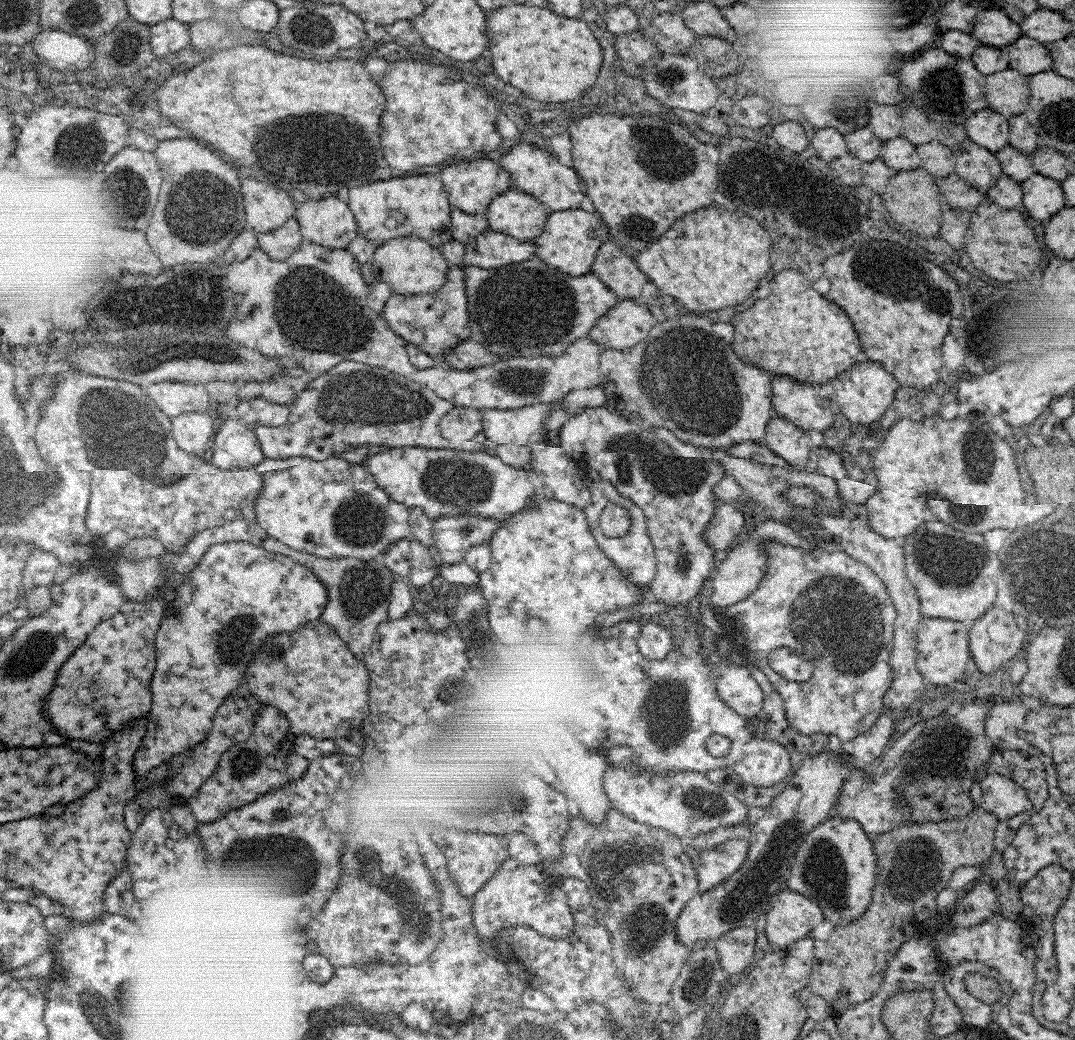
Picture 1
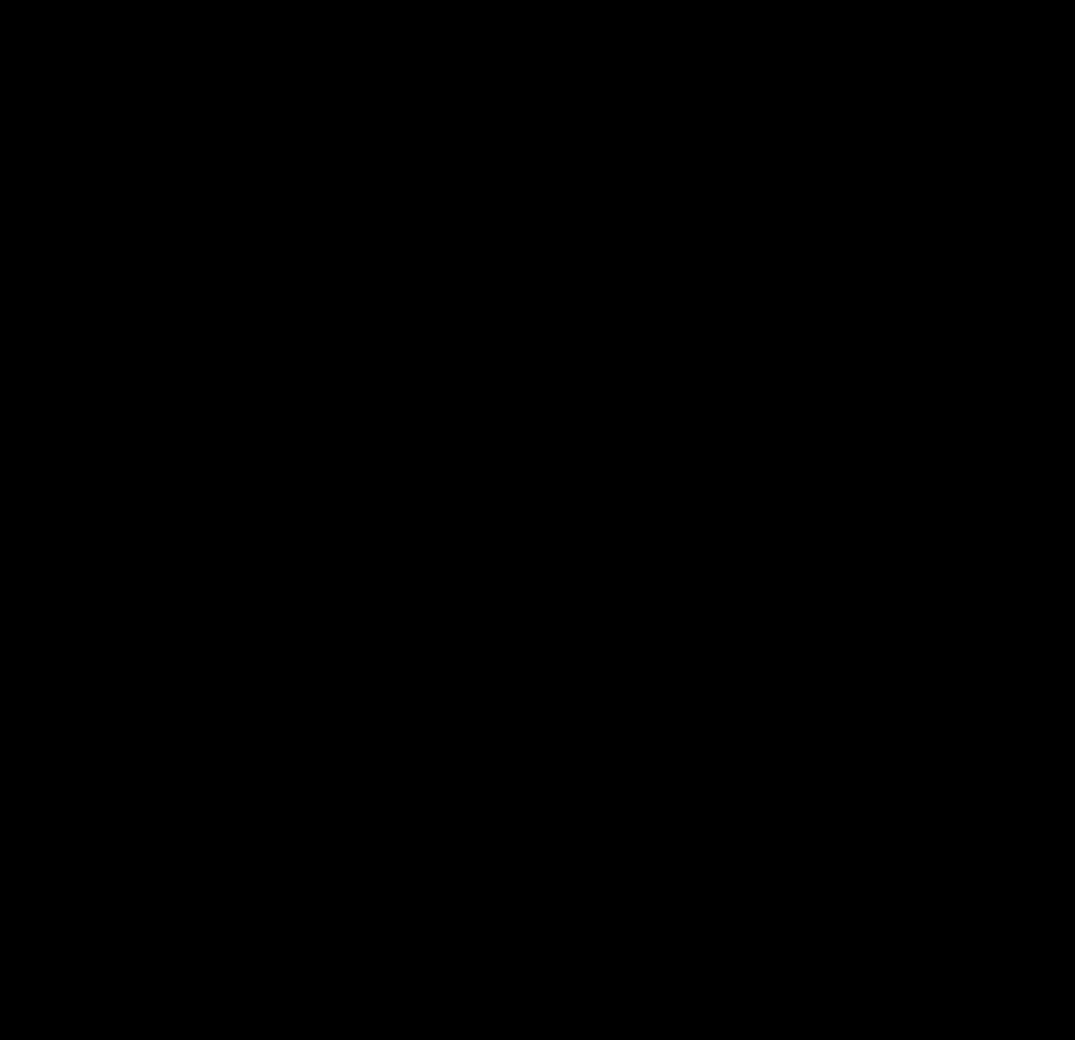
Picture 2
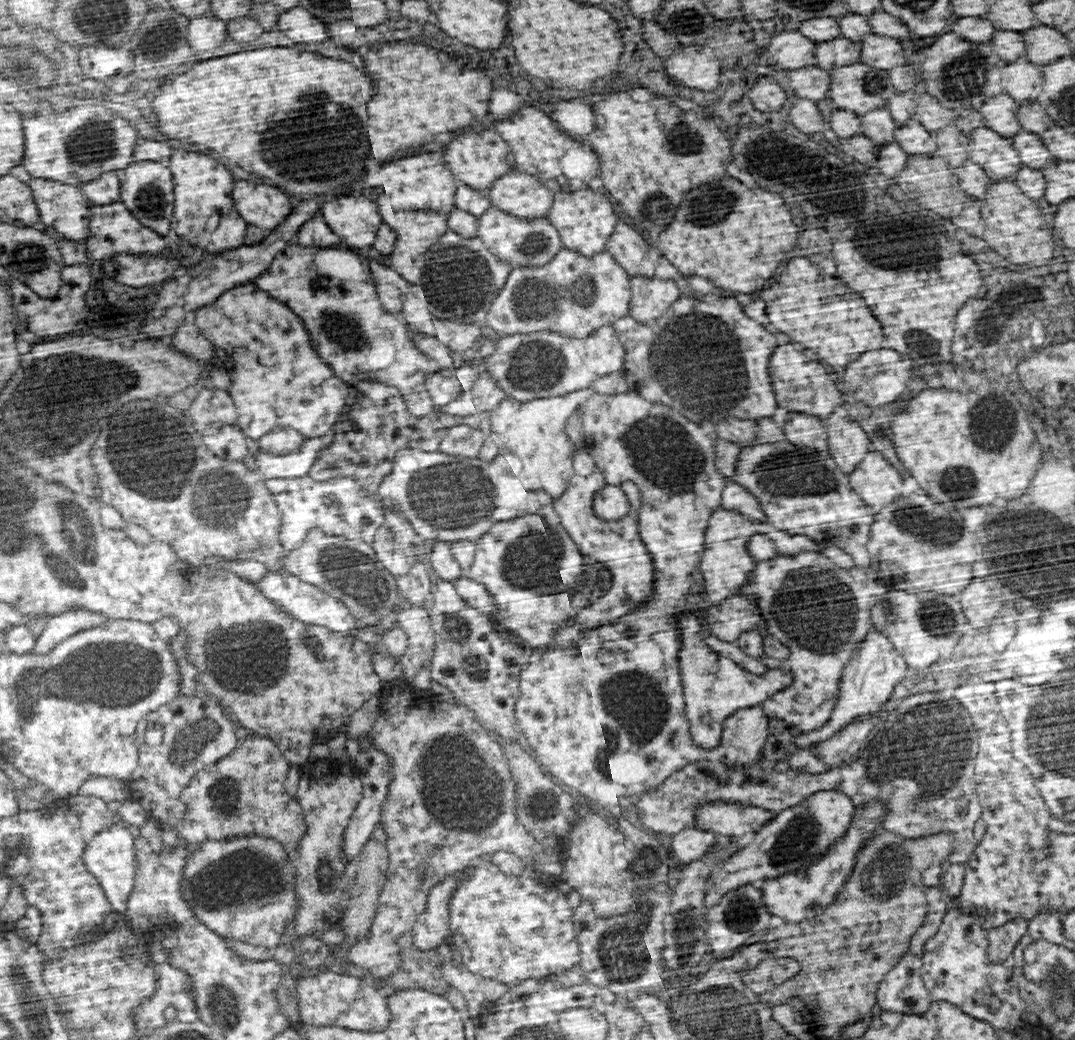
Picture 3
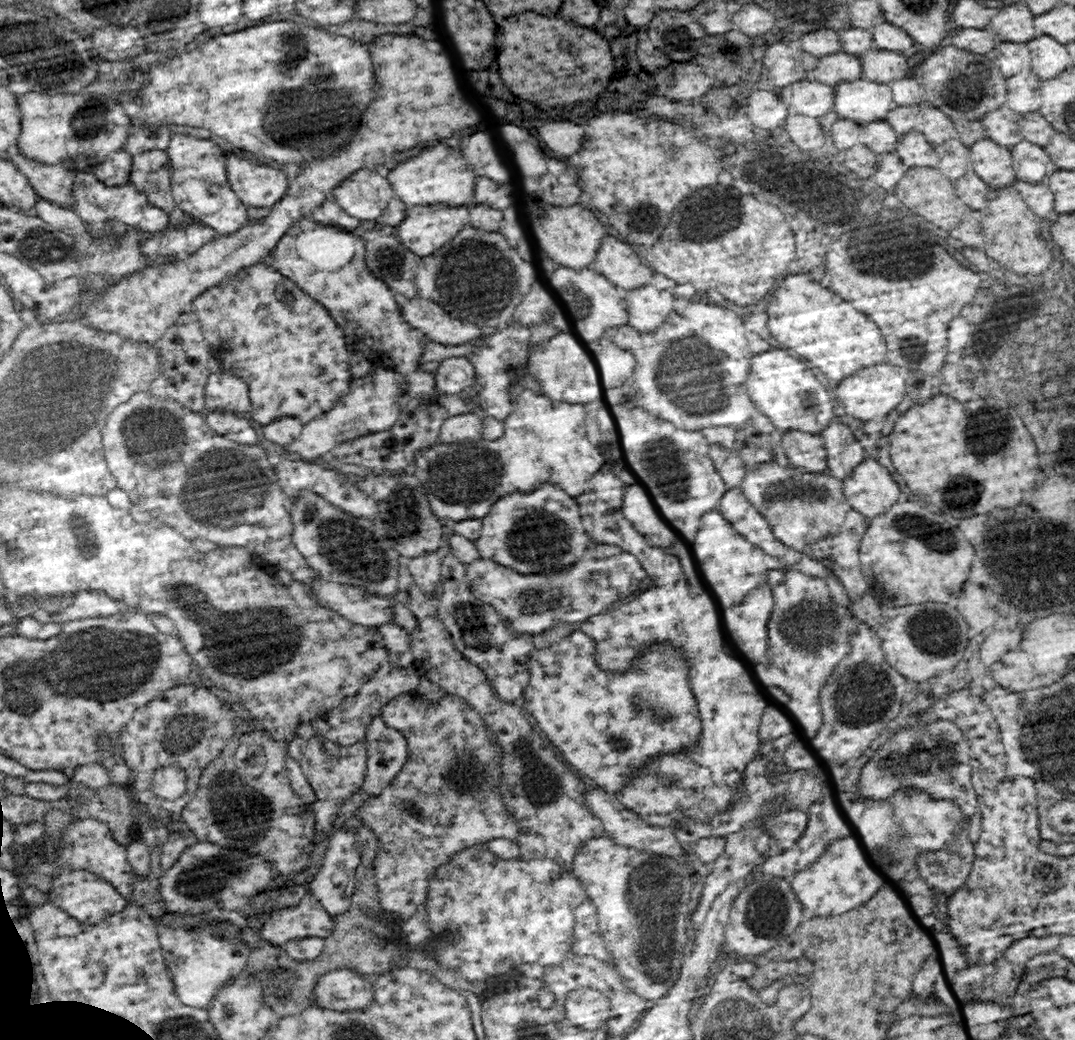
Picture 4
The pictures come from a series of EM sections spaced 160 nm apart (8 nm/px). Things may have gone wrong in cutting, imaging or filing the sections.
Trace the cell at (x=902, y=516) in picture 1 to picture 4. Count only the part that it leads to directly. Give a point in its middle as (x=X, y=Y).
(x=871, y=489)

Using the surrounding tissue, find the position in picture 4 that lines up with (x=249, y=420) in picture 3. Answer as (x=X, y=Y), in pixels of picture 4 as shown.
(x=252, y=405)

